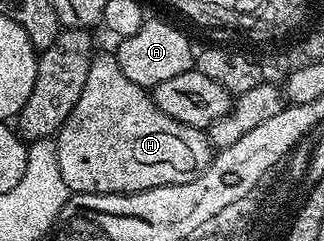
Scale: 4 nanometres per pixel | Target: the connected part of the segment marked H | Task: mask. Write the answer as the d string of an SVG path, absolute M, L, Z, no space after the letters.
M98 52L94 56L91 69L87 71L87 83L83 83L83 91L79 95L71 115L65 120L65 124L61 126L56 134L55 140L57 142L59 171L63 175L63 183L67 183L67 187L73 193L142 193L148 189L163 187L164 185L182 185L198 177L212 161L215 152L213 146L209 143L208 136L202 130L195 127L187 127L183 123L171 119L171 115L163 115L163 111L159 111L159 107L155 107L152 96L142 89L140 85L131 83L131 79L127 79L127 75L123 75L117 58L112 52Z

